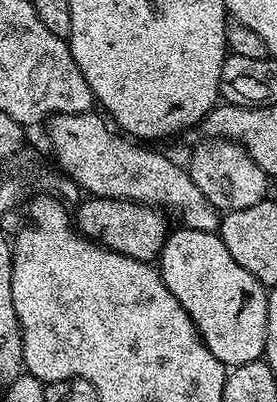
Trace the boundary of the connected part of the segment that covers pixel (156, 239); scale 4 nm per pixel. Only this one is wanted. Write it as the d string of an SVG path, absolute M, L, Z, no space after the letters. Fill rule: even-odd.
M104 196L87 198L87 201L73 212L73 223L79 229L80 236L86 236L96 244L112 248L114 252L120 252L129 258L148 262L154 261L163 251L169 235L166 219L168 220L168 217L160 209L152 208L150 204L138 204L132 200Z

